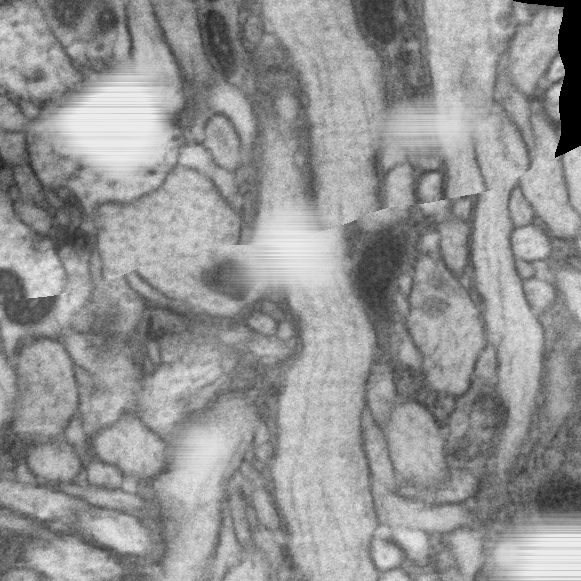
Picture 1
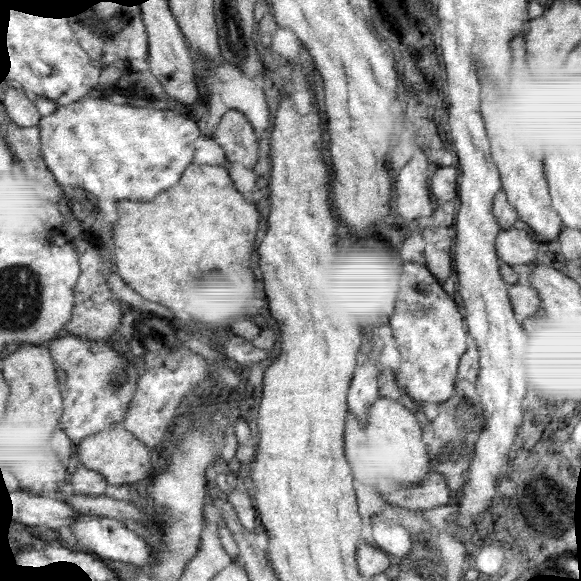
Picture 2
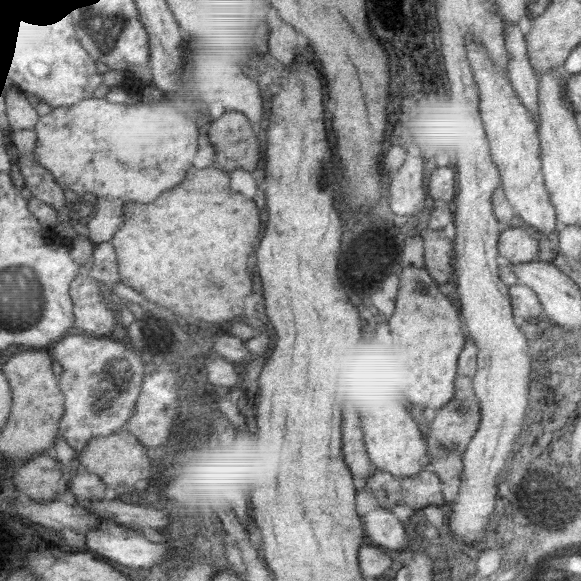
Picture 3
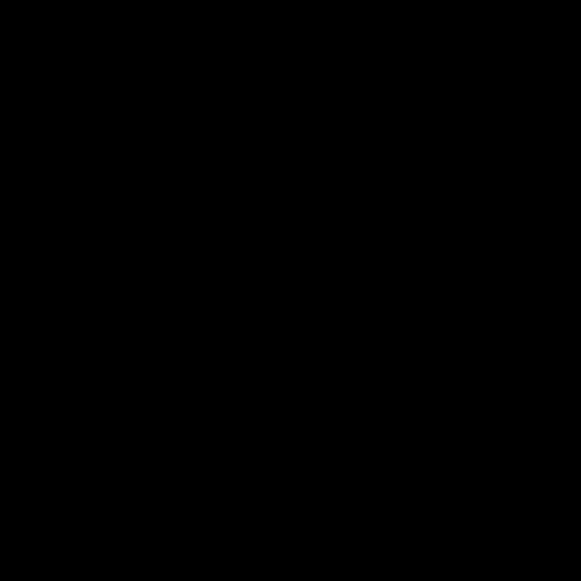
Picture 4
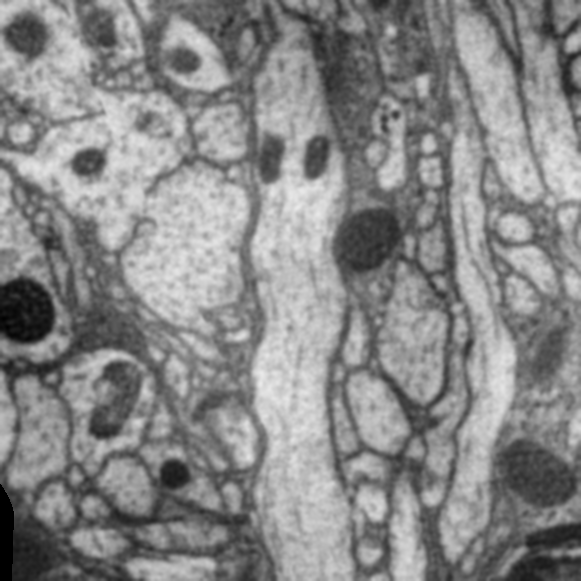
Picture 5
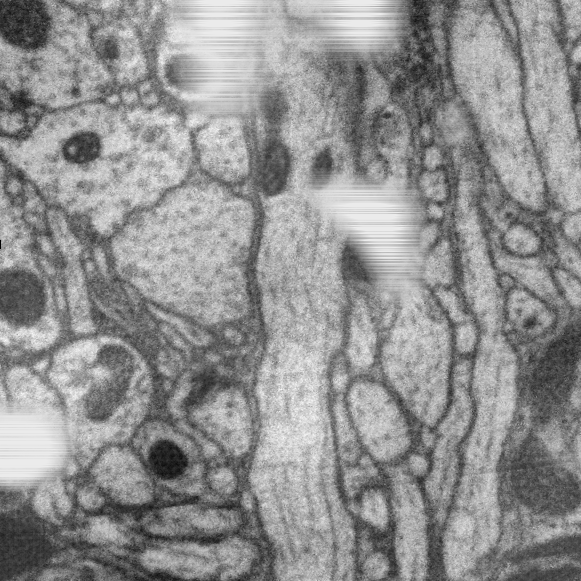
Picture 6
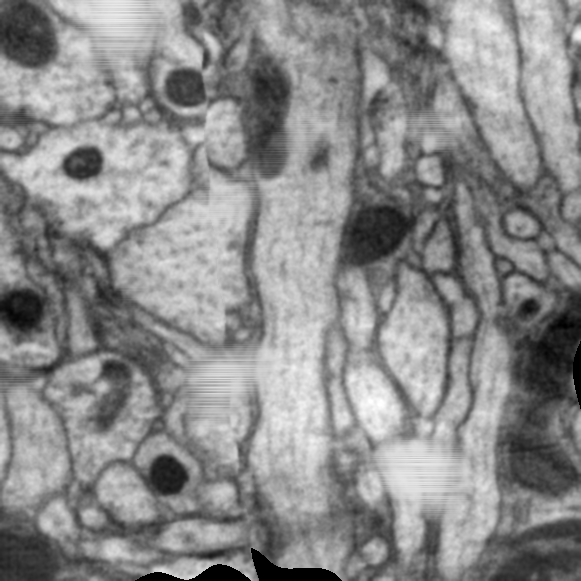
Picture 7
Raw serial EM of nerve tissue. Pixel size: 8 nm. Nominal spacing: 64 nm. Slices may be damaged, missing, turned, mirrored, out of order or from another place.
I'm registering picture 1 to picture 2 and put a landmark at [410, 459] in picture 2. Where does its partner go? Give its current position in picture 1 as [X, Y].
[426, 454]

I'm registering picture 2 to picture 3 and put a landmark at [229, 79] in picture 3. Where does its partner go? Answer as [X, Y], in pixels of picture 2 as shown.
[229, 79]

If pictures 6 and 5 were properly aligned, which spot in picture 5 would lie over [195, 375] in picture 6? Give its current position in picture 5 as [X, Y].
[201, 389]

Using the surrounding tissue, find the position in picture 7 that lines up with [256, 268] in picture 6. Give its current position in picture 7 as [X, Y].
[254, 252]

